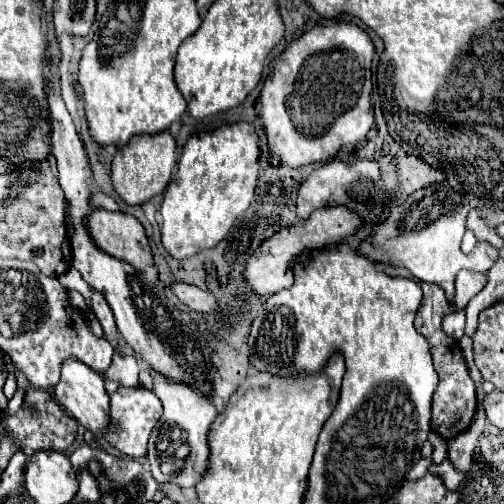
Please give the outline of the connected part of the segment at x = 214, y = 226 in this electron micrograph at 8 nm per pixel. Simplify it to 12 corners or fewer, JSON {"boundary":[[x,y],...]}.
{"boundary":[[250,122],[194,134],[164,190],[162,244],[216,246],[250,206]]}

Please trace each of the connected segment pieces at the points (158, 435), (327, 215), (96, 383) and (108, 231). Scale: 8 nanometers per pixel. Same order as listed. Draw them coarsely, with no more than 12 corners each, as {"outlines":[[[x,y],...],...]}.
{"outlines":[[[154,374],[164,416],[148,440],[152,476],[194,488],[218,412],[206,394]],[[316,210],[278,230],[244,264],[244,284],[270,296],[294,282],[312,248],[352,238],[360,218]],[[78,360],[62,366],[56,402],[94,436],[110,424],[104,380]],[[100,208],[88,230],[104,252],[136,270],[154,264],[144,226]]]}

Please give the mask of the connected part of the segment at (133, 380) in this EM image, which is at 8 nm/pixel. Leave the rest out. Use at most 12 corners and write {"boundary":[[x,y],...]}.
{"boundary":[[134,354],[114,358],[104,376],[118,380],[120,386],[138,384]]}

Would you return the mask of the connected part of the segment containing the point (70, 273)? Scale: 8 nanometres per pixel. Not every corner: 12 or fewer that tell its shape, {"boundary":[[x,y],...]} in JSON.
{"boundary":[[72,266],[58,276],[68,288],[84,294],[86,306],[90,304],[92,286],[84,282],[80,272]]}

